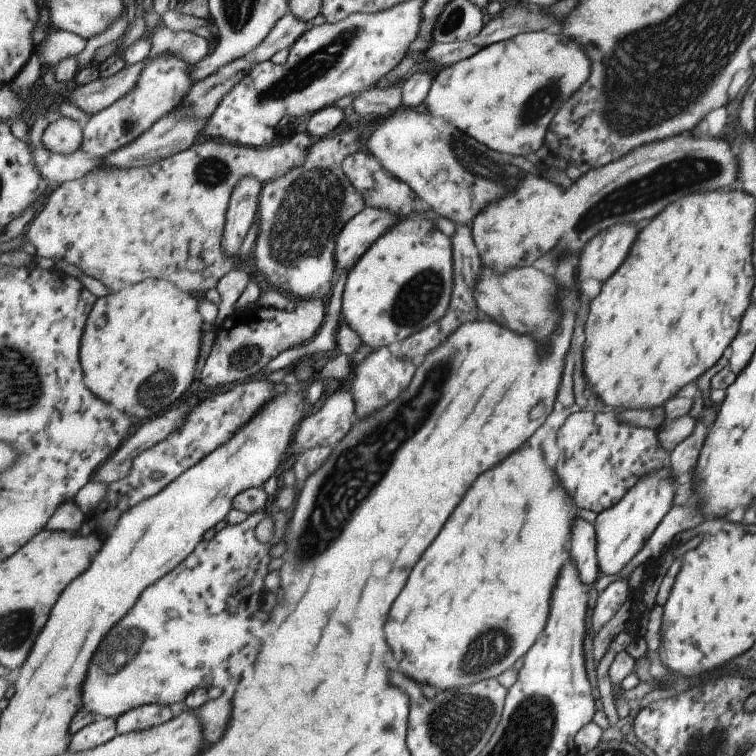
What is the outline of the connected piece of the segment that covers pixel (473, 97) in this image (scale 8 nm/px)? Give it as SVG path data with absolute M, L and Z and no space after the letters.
M529 32L492 44L471 58L441 69L433 78L424 108L434 117L444 118L461 132L466 132L494 151L530 159L544 146L545 134L557 110L587 82L589 76L591 60L579 44L549 32Z

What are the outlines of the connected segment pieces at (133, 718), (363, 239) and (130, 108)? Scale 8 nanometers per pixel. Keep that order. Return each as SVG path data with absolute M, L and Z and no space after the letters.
M157 703L135 707L117 718L119 735L129 734L135 730L145 730L157 724L163 724L173 718L171 706L159 706Z
M369 206L355 215L338 236L335 253L337 275L342 270L349 274L375 240L384 235L391 225L402 220L388 209Z
M172 54L152 59L139 77L137 86L109 108L91 116L84 126L81 150L95 156L107 157L111 153L135 142L165 115L177 109L192 89L190 65Z

